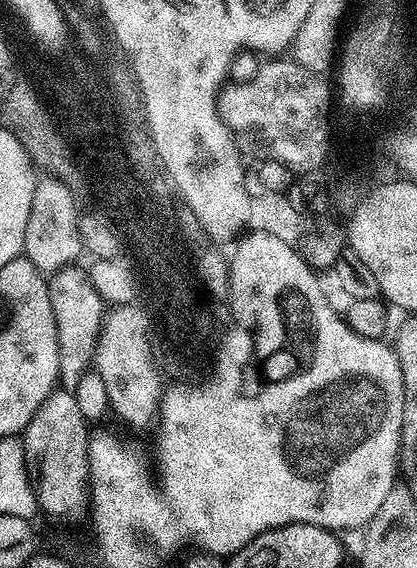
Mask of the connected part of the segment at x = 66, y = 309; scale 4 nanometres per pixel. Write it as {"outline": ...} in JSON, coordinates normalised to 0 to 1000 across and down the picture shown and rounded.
{"outline":[[[192,465],[153,467],[134,481],[115,489],[118,525],[122,526],[122,549],[132,555],[132,583],[137,585],[137,602],[141,604],[141,653],[137,667],[144,683],[168,688],[182,687],[185,676],[194,671],[194,662],[204,655],[216,655],[223,639],[223,618],[233,609],[233,590],[242,579],[242,567],[257,549],[254,532],[245,530],[237,512],[218,498],[211,479],[201,472],[192,474]]]}

